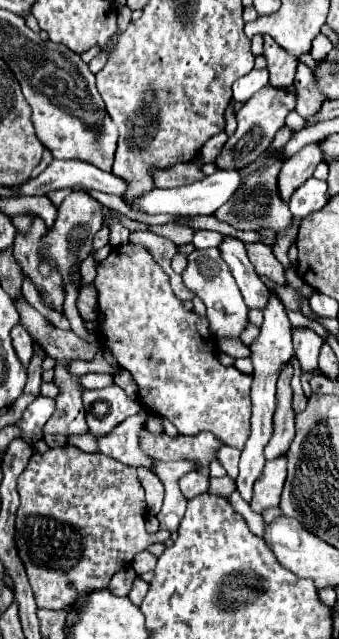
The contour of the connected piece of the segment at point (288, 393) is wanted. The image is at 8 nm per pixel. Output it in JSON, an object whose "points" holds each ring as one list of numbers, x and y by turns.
{"points":[[288,364,286,370,280,372,278,378,278,404,276,404,276,412,274,412,274,436,268,442,268,446,264,448,264,456,266,460,274,460,274,458,282,458,288,448,290,442,294,440,294,410,292,410,292,388,290,388,290,380,292,380,294,368]]}

